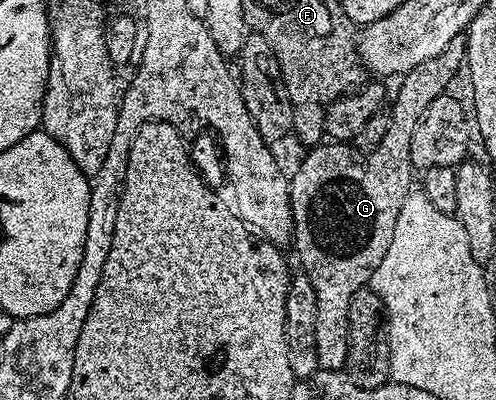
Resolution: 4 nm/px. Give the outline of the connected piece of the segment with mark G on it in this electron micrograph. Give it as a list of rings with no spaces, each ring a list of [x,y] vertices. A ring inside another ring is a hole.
[[[464,34],[451,37],[447,49],[400,80],[397,100],[389,111],[390,128],[383,141],[356,159],[354,148],[345,141],[325,141],[308,148],[305,160],[289,179],[293,210],[291,247],[297,250],[300,270],[311,277],[315,289],[315,353],[322,371],[340,371],[347,361],[349,348],[349,310],[357,291],[372,280],[379,261],[387,254],[395,221],[403,209],[405,196],[415,183],[411,161],[411,137],[415,125],[427,113],[427,105],[445,94],[447,83],[465,62]]]

